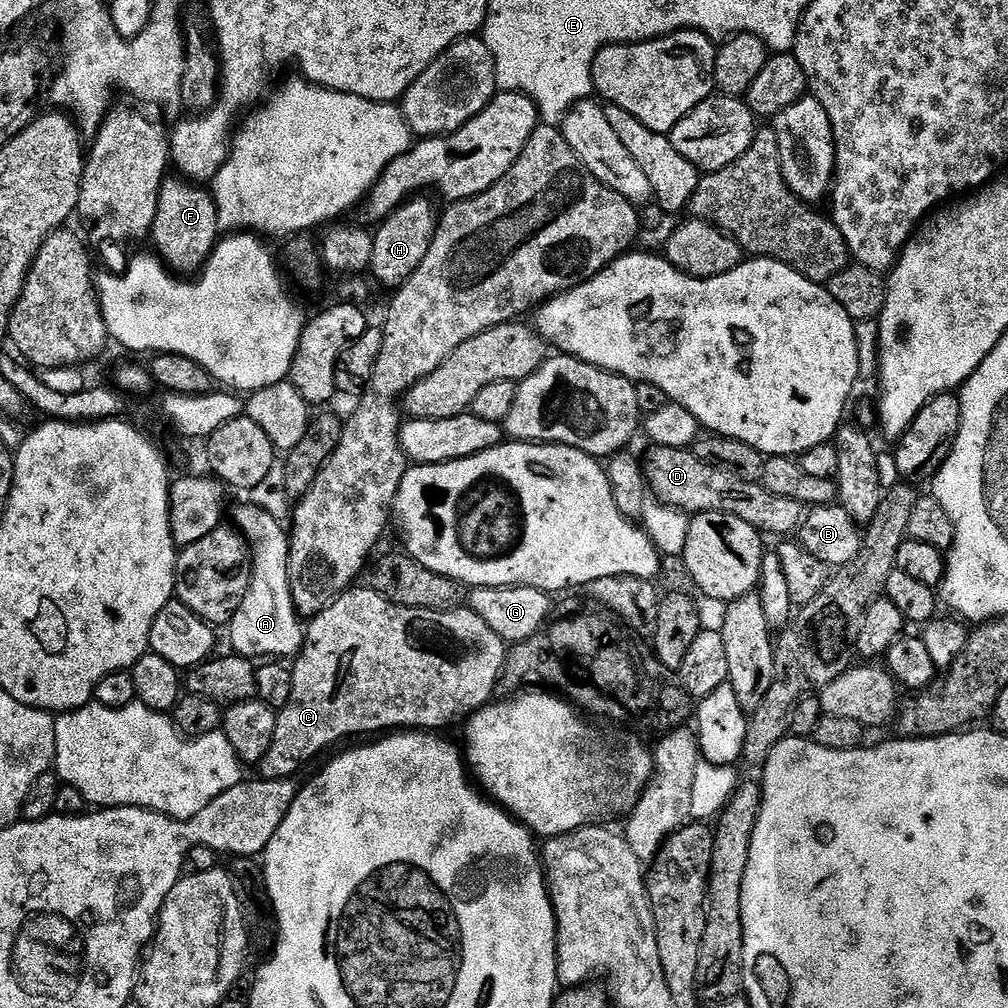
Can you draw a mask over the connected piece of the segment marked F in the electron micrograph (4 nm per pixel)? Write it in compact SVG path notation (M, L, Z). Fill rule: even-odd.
M176 174L165 178L160 186L158 214L154 214L150 233L151 243L157 244L157 255L165 265L180 274L197 273L216 247L220 233L218 210L211 191Z

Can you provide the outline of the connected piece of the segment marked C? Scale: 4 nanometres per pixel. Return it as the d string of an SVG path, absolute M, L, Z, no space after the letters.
M356 586L341 592L328 607L311 617L309 624L312 625L307 625L304 646L291 665L290 702L277 711L274 738L258 765L259 775L263 779L286 780L295 777L295 772L302 771L315 756L322 755L327 748L334 747L347 736L364 736L367 732L384 734L389 730L444 730L440 728L448 728L456 723L459 725L493 699L495 684L505 666L505 640L490 630L490 626L486 626L486 622L482 622L482 618L478 618L471 608L465 606L435 614L430 614L430 610L428 614L420 614L424 618L430 616L428 620L436 620L454 632L464 632L468 638L472 636L472 640L478 640L480 658L472 658L472 662L464 664L462 668L454 668L444 662L428 662L428 658L422 656L396 654L396 648L380 648L388 646L388 642L396 642L396 636L404 646L406 620L410 622L410 616L414 616L410 614L410 608L390 603L371 586Z

